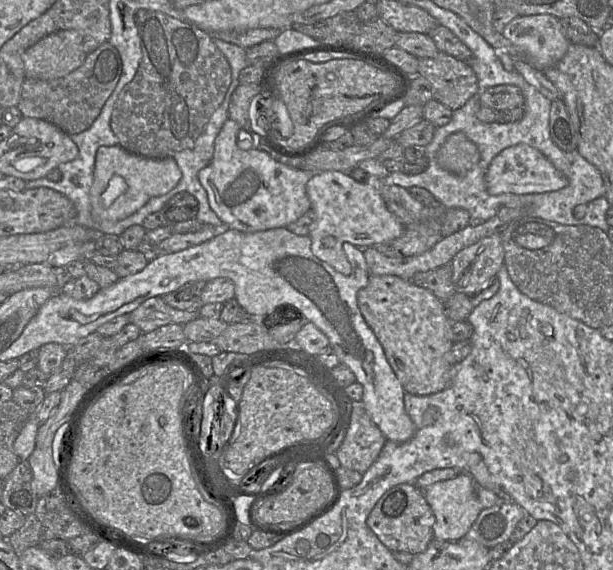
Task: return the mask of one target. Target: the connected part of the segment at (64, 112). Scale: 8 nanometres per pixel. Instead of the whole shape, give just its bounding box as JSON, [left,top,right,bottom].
[17,42,122,134]

